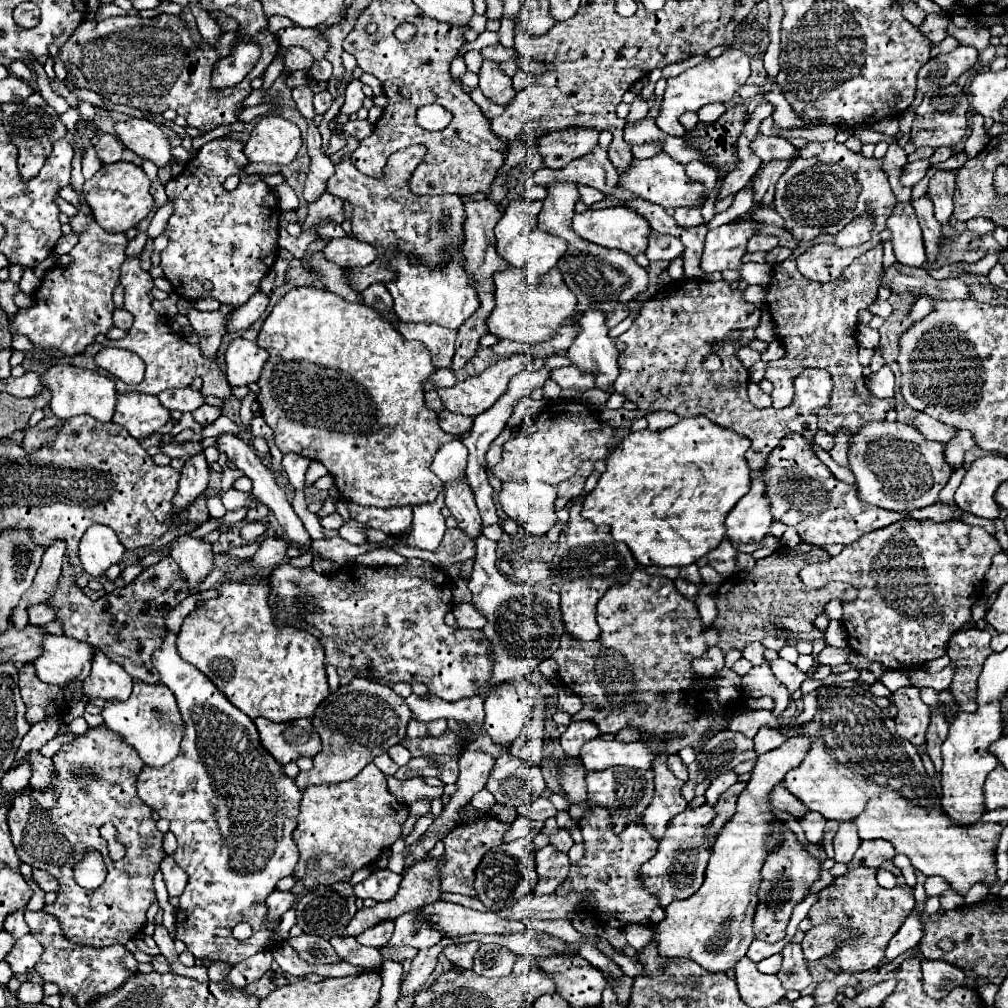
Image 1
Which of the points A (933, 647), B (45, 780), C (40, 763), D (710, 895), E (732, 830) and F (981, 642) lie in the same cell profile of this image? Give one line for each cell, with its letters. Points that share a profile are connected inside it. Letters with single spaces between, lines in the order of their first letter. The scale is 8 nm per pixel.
A
B C
D E
F

